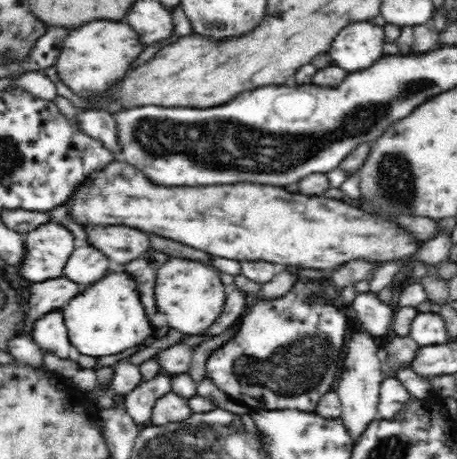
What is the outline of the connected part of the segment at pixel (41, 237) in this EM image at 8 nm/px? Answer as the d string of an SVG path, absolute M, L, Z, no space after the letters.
M53 222L25 233L23 242L25 260L16 272L30 284L61 277L67 258L75 250L73 234Z

